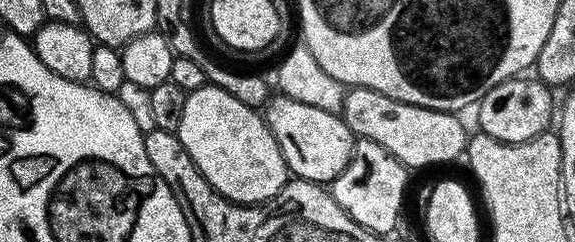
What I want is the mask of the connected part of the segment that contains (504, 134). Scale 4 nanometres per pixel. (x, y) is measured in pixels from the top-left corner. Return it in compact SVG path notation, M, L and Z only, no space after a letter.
M529 75L511 77L508 81L491 87L491 91L487 91L481 96L475 112L477 112L477 121L481 124L480 132L484 136L495 139L496 141L502 141L503 143L523 143L524 141L535 139L550 128L549 120L552 117L554 120L555 117L555 105L553 109L554 90L546 85L544 81L534 79L532 76L530 77Z

